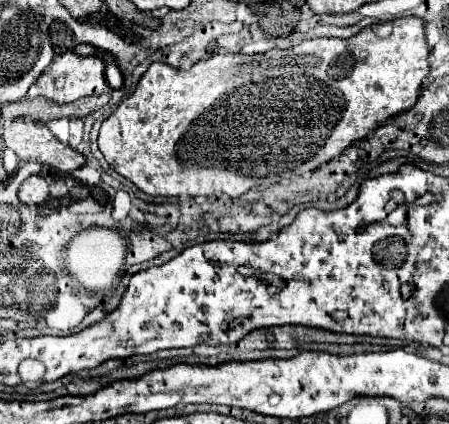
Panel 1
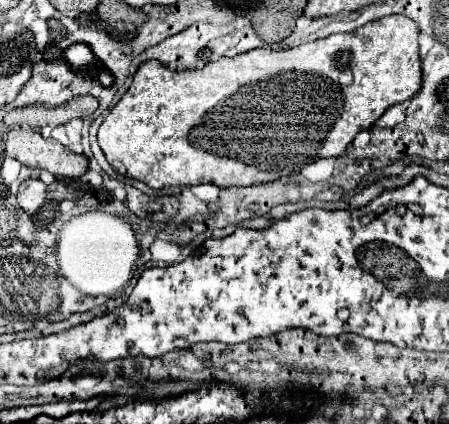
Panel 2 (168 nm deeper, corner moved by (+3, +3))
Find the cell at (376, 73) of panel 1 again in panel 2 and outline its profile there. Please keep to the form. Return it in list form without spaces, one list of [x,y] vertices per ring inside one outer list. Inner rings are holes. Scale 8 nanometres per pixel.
[[[386,16],[382,22],[370,22],[354,32],[348,34],[332,34],[324,40],[316,40],[310,44],[302,44],[296,48],[286,50],[270,50],[270,48],[254,48],[250,52],[238,54],[234,58],[220,58],[216,62],[208,62],[204,68],[196,70],[184,70],[184,72],[172,72],[164,68],[156,60],[144,62],[132,80],[132,86],[128,92],[120,98],[120,102],[112,108],[112,112],[106,116],[98,130],[98,142],[104,150],[108,162],[116,168],[118,174],[126,174],[128,178],[142,180],[150,188],[166,188],[166,186],[194,186],[200,182],[212,182],[220,188],[230,186],[254,186],[264,184],[270,180],[278,180],[282,176],[290,176],[298,170],[302,170],[306,164],[318,160],[318,158],[330,158],[340,156],[354,140],[354,136],[362,130],[368,130],[374,126],[374,122],[394,104],[400,104],[404,100],[410,100],[420,90],[420,56],[418,56],[418,28],[416,24],[406,16]]]

